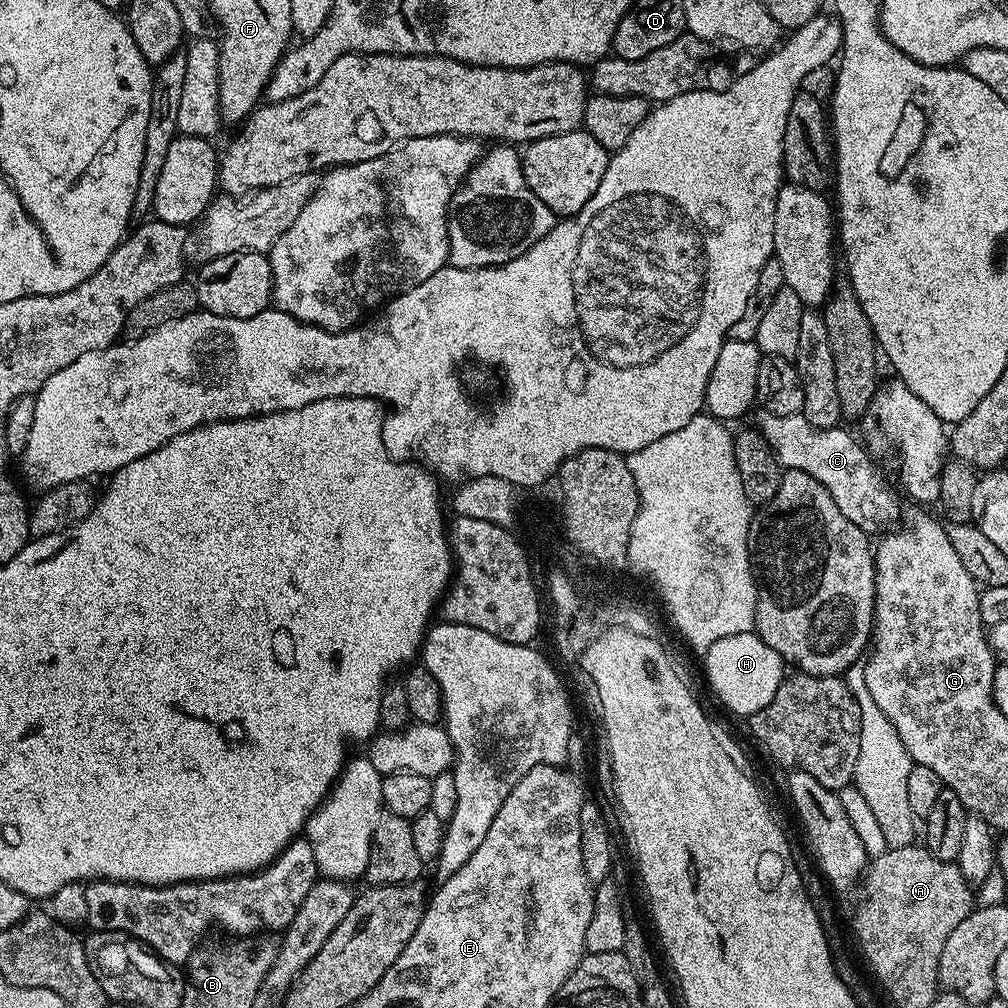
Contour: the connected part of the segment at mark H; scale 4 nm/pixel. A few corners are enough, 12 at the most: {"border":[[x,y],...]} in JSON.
{"border":[[755,631],[703,656],[713,694],[751,718],[778,694],[784,659]]}

